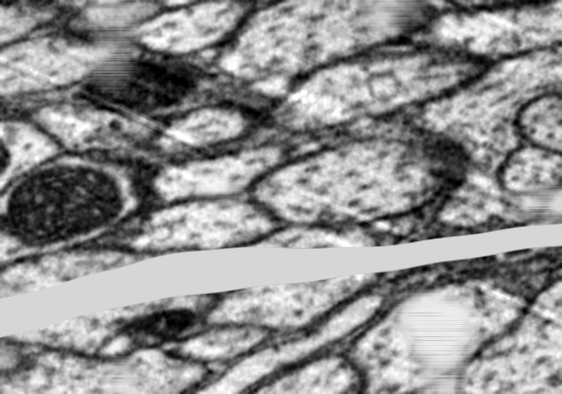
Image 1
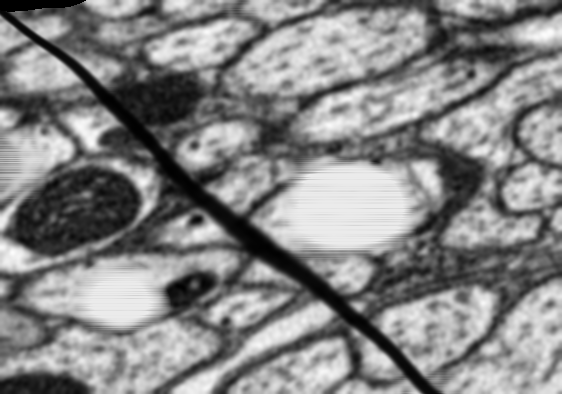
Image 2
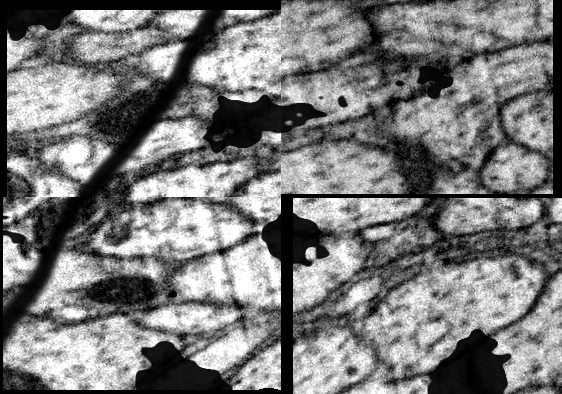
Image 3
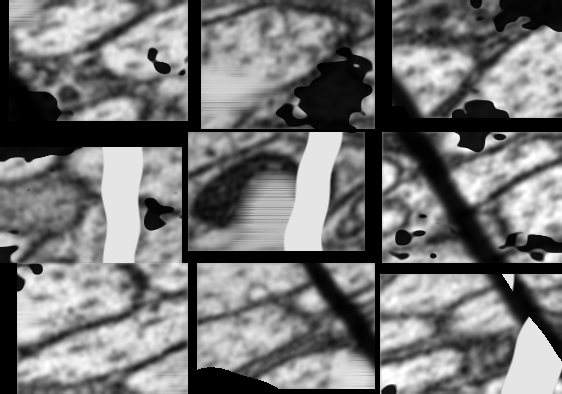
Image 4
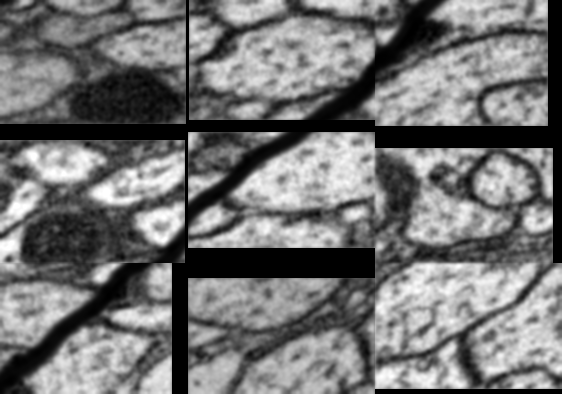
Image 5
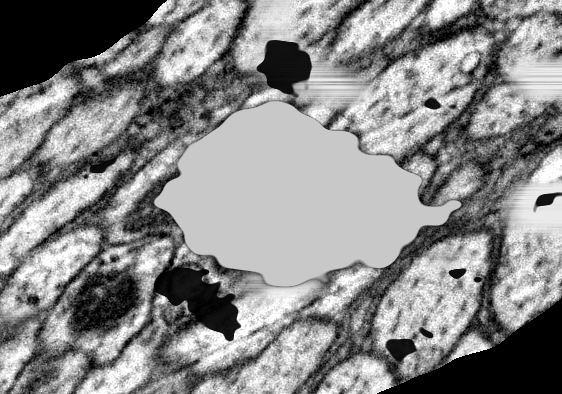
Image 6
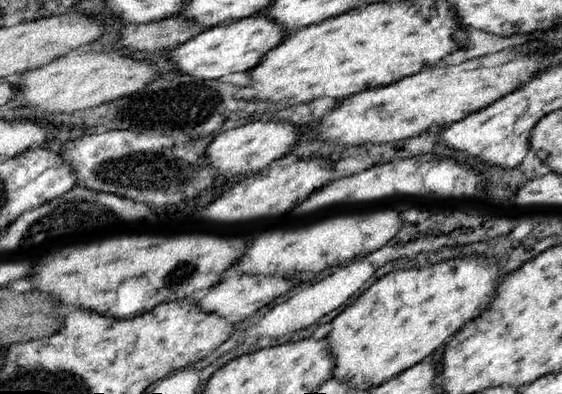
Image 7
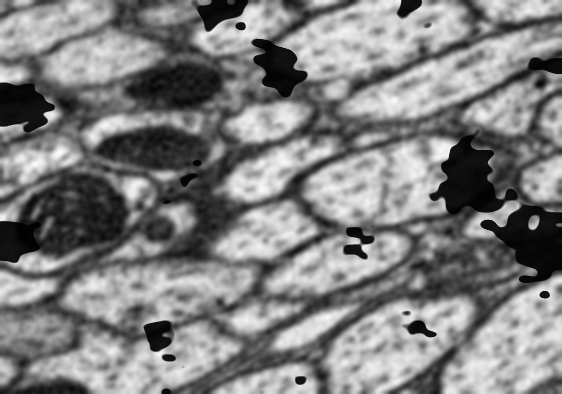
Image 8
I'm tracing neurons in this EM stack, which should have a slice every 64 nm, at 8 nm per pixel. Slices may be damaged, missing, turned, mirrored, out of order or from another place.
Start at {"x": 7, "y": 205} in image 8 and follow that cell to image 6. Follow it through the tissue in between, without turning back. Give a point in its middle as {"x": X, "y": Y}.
{"x": 109, "y": 302}

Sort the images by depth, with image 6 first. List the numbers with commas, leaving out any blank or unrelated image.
6, 4, 8, 7, 2, 1, 3, 5

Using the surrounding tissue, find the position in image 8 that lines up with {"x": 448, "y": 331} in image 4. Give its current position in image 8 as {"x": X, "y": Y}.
{"x": 65, "y": 72}

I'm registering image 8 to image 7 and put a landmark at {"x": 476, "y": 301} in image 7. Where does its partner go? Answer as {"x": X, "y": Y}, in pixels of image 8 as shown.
{"x": 478, "y": 321}

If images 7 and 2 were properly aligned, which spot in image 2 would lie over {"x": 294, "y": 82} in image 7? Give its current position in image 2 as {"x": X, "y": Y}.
{"x": 285, "y": 77}

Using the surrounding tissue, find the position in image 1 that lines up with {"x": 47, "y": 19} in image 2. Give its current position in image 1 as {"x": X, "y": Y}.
{"x": 52, "y": 2}

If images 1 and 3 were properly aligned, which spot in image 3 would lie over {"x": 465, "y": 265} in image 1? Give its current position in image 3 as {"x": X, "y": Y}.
{"x": 469, "y": 252}

